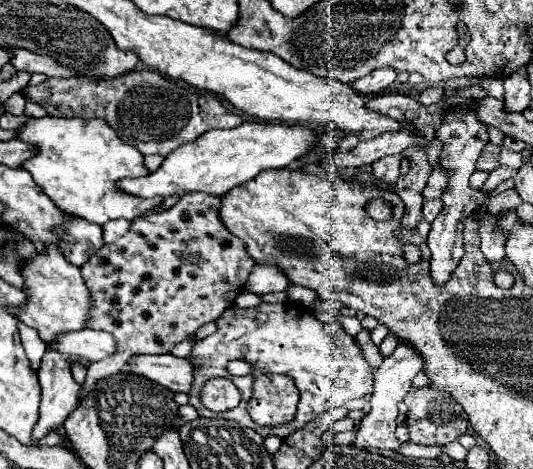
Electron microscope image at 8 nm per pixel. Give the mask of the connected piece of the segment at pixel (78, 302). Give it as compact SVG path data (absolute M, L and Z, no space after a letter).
M56 243L48 245L46 251L48 253L36 253L28 261L24 261L20 273L24 275L26 301L24 305L20 305L20 309L16 309L20 321L34 327L44 343L52 341L52 337L58 333L84 329L86 313L90 309L90 297L84 279L80 277L80 267L68 263L58 251Z

